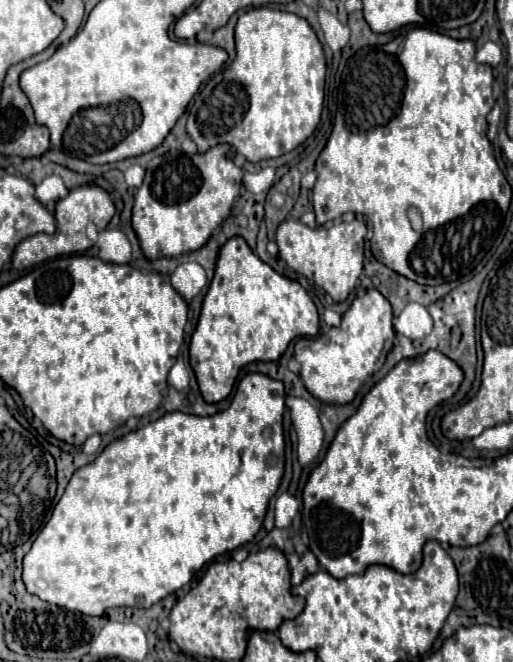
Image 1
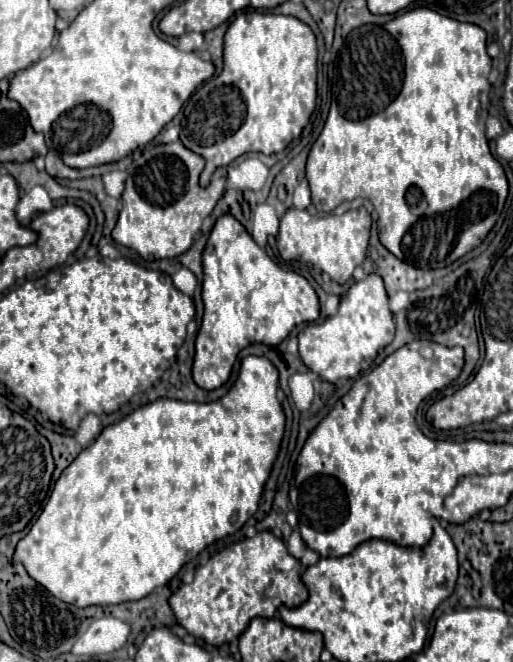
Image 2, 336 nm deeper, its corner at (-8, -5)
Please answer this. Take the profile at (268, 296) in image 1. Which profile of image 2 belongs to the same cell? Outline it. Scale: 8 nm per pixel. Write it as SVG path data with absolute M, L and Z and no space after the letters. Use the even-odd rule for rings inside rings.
M231 214L221 216L207 240L203 250L203 304L205 314L195 340L195 362L193 362L193 380L203 390L215 390L223 386L233 370L237 354L251 344L281 344L289 332L303 322L315 322L319 318L319 298L313 286L299 276L297 272L287 272L279 268L267 252L255 244L255 240L247 234L241 222L237 222Z

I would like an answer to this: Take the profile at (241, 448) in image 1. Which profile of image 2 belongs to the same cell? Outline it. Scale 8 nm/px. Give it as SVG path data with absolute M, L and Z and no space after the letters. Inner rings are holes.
M247 356L241 360L241 372L229 390L229 394L217 402L211 404L199 404L199 402L181 402L181 400L169 400L161 398L155 400L143 408L137 408L129 416L121 418L119 422L103 428L99 438L85 448L69 468L63 470L61 478L55 482L55 488L49 496L49 502L45 504L41 516L31 526L29 534L17 544L15 560L19 560L29 576L37 580L45 590L49 590L59 600L65 600L67 604L73 604L77 608L85 606L107 606L107 604L121 604L121 602L133 602L149 596L155 588L165 586L189 560L197 558L209 544L231 536L241 530L241 526L259 510L261 494L265 488L265 482L271 474L273 462L279 454L281 440L285 434L285 414L277 400L277 388L279 388L279 372L277 368L267 360L259 356Z

